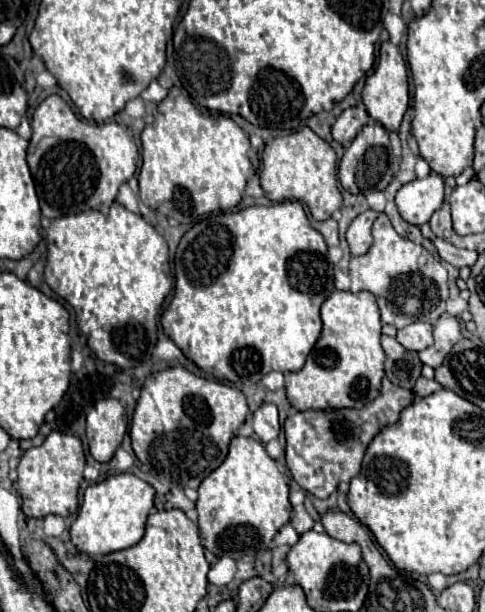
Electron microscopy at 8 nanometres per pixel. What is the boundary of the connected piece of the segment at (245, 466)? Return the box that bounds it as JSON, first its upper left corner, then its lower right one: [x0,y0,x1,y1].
[197,436,291,558]

